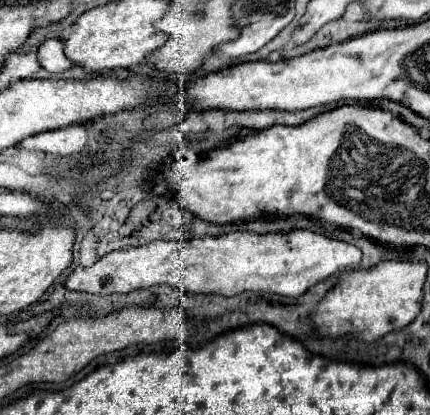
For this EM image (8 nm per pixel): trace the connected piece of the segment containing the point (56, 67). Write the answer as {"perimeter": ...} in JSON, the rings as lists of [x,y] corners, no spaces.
{"perimeter":[[[46,39],[38,49],[38,59],[40,65],[52,73],[64,73],[76,65],[72,59],[66,57],[64,41],[60,39]]]}

